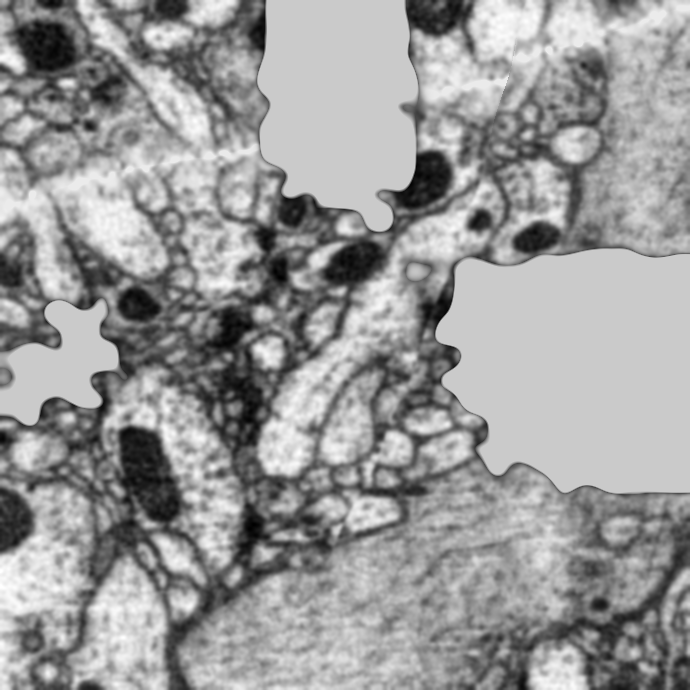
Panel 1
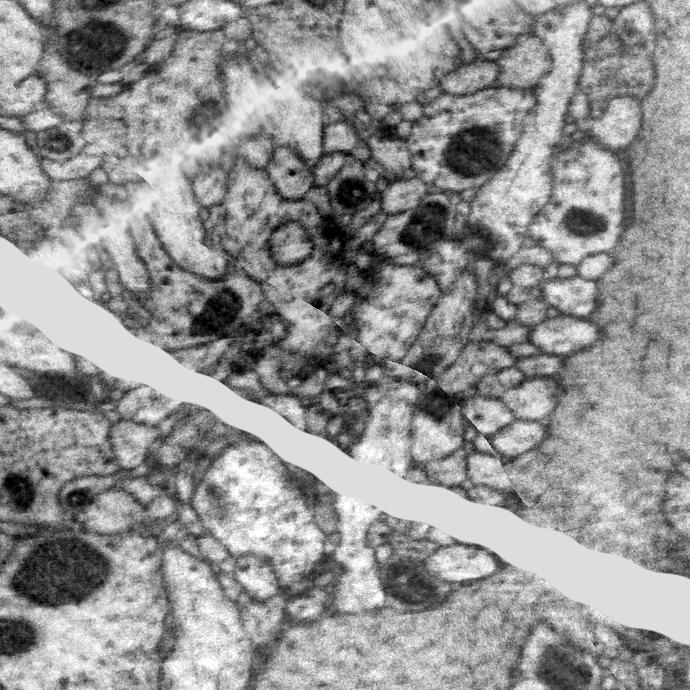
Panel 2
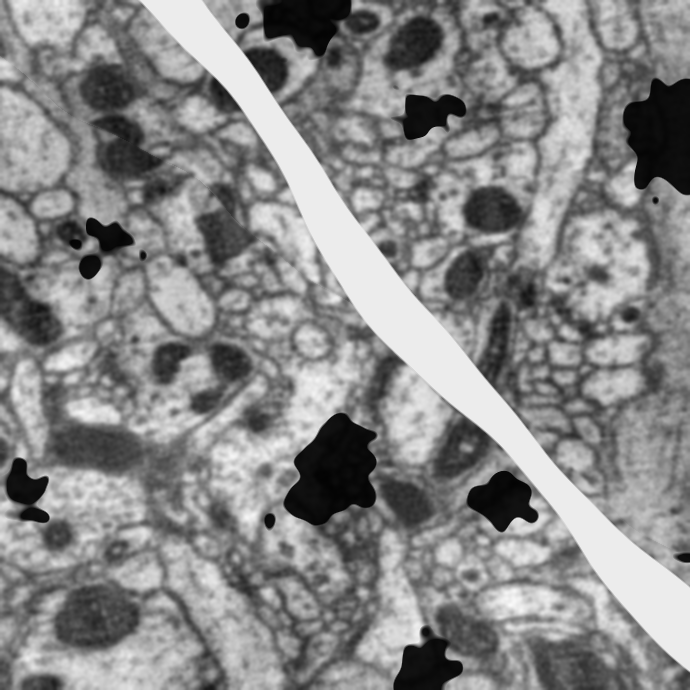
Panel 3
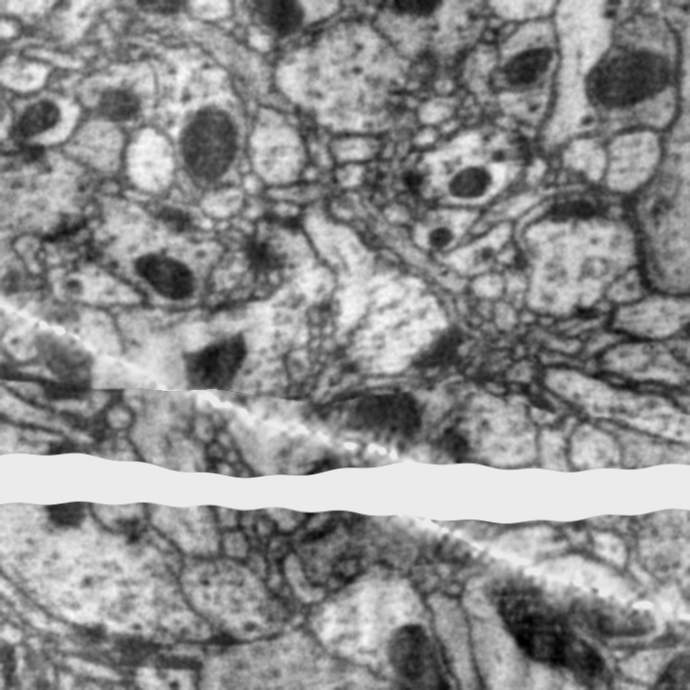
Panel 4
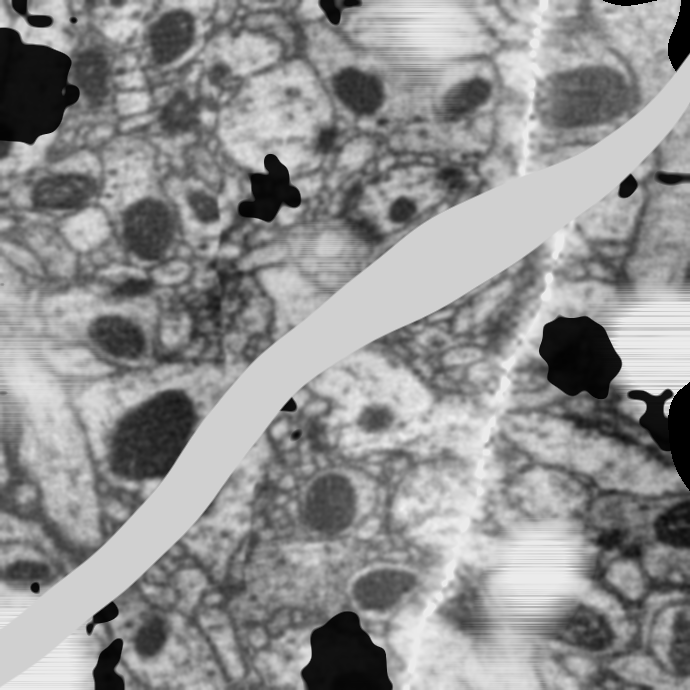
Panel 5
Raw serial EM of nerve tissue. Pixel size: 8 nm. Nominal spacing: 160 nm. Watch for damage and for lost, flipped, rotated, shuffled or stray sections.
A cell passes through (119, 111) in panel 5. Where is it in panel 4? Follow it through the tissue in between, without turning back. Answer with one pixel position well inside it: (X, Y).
(208, 7)

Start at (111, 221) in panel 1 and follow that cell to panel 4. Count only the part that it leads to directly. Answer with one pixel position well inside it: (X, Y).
(150, 158)

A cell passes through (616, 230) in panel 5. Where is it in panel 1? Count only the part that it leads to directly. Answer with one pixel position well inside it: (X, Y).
(575, 144)

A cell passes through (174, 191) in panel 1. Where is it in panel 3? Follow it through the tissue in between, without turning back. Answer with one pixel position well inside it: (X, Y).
(257, 467)

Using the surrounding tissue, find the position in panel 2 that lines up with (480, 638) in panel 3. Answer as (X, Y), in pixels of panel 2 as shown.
(445, 596)

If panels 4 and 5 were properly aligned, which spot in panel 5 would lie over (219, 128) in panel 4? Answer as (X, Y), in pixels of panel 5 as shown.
(158, 210)

